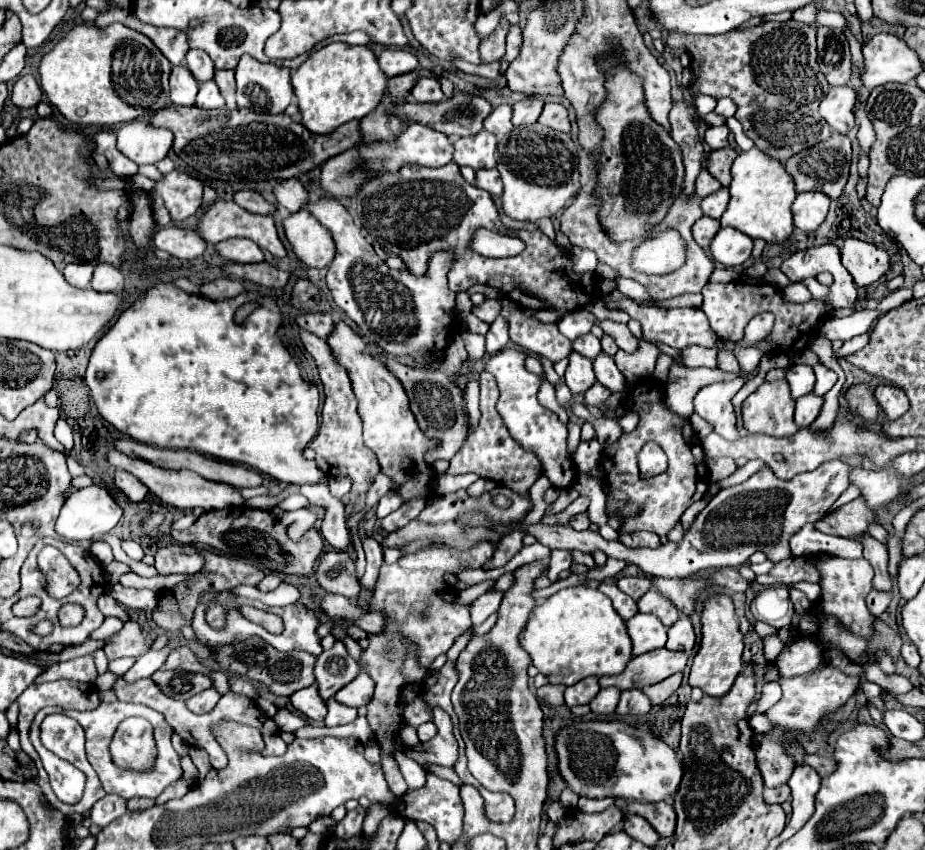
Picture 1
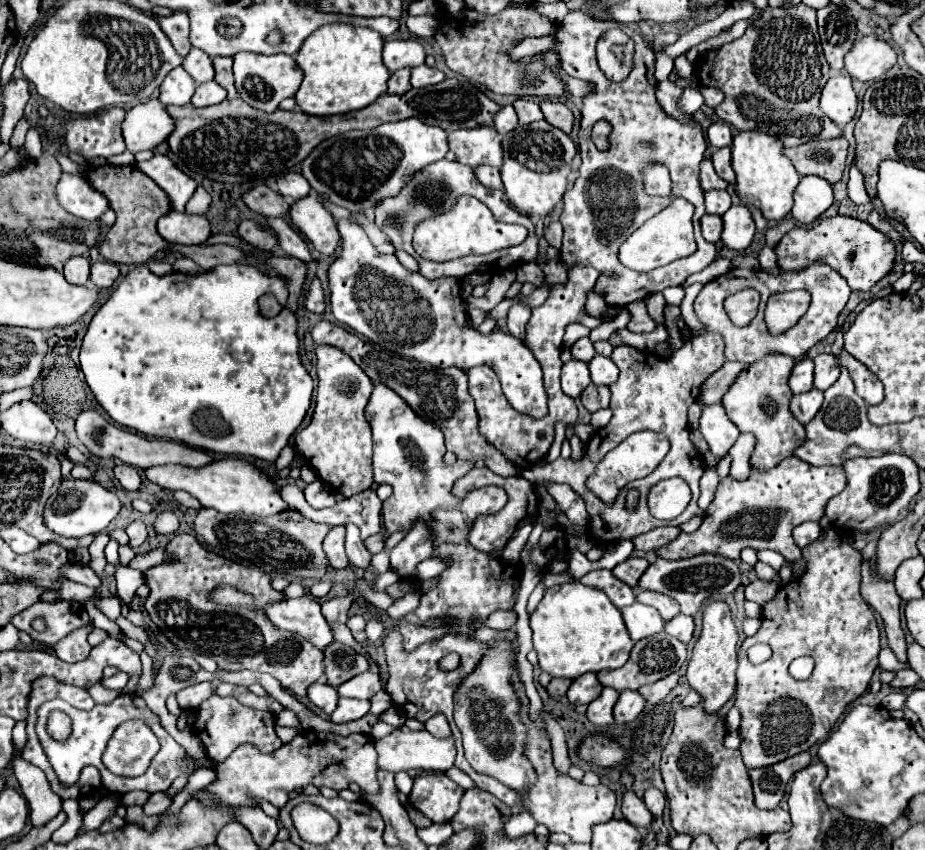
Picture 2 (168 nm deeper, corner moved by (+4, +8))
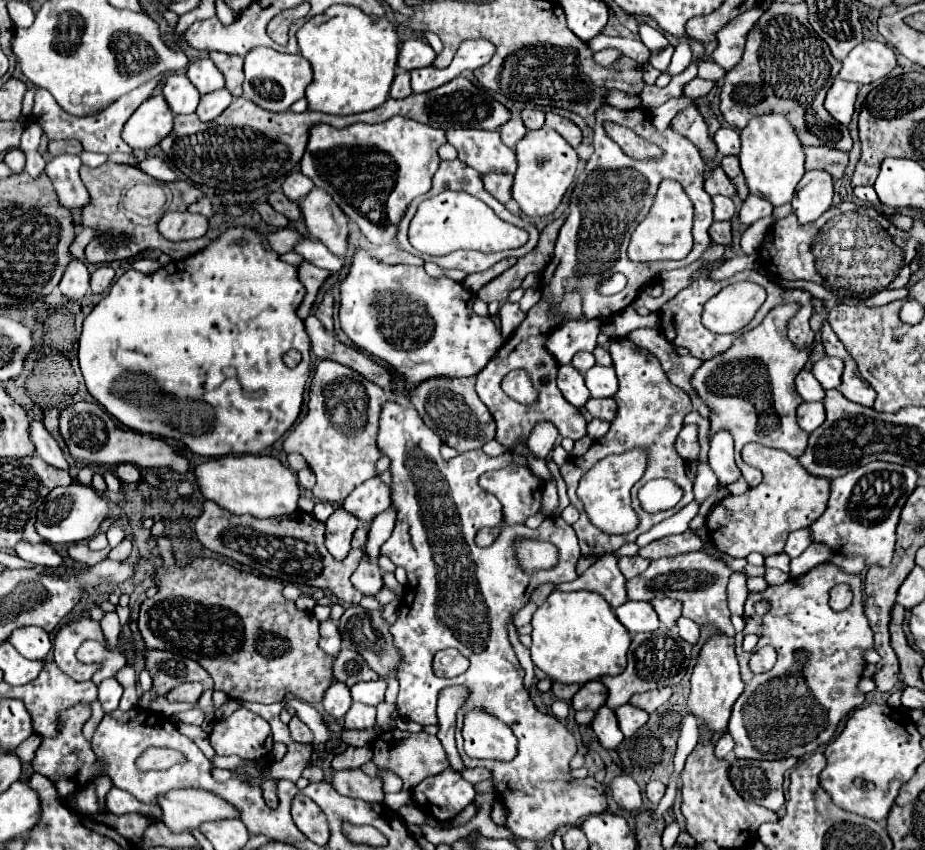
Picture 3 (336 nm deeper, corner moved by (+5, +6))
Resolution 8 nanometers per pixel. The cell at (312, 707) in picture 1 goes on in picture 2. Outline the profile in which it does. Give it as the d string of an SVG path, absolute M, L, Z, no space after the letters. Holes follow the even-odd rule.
M318 681L310 687L308 691L308 699L318 705L326 715L330 715L334 711L334 707L338 705L338 691L336 687L324 683L324 681Z

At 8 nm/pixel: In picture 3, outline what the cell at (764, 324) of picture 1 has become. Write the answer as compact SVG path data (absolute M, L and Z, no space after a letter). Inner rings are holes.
M733 283L705 303L703 325L715 333L743 329L765 301L765 289L757 283Z

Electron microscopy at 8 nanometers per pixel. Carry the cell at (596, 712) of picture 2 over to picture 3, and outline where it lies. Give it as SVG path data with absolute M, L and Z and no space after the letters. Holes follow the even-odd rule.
M603 705L603 709L599 709L599 711L595 711L595 719L593 719L591 727L605 749L615 749L623 741L623 733L617 725L617 717L607 705Z

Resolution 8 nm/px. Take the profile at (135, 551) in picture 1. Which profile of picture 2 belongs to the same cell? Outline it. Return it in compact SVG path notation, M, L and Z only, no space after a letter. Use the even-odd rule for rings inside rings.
M136 519L134 523L128 525L126 533L128 533L128 537L130 537L130 547L142 545L142 541L146 539L146 525L144 525L144 521L142 521L142 519Z

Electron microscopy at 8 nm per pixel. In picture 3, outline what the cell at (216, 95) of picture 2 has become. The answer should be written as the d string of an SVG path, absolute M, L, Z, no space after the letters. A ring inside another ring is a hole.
M223 87L223 89L217 89L217 91L213 91L213 93L207 93L207 95L203 95L201 97L201 103L199 103L199 107L197 107L197 115L199 115L199 119L201 121L211 121L211 119L215 119L217 115L221 115L227 107L229 107L229 103L231 103L231 93Z

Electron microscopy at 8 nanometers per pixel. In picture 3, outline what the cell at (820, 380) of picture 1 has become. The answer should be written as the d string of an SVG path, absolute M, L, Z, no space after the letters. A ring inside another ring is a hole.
M823 357L817 363L813 363L811 373L817 377L823 389L835 389L841 383L841 373L843 373L843 361L837 357Z

